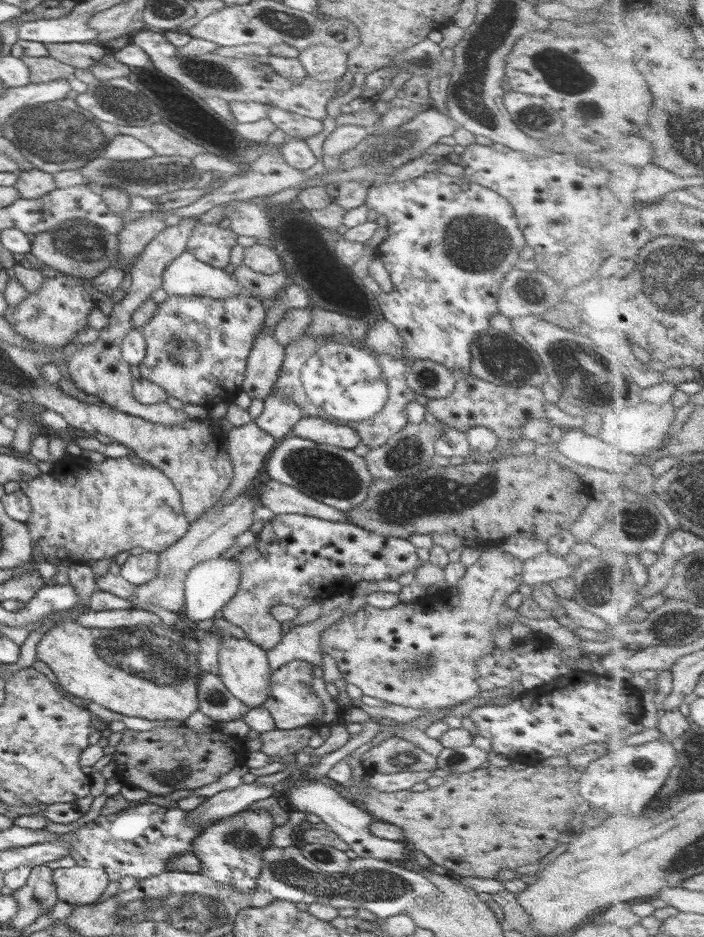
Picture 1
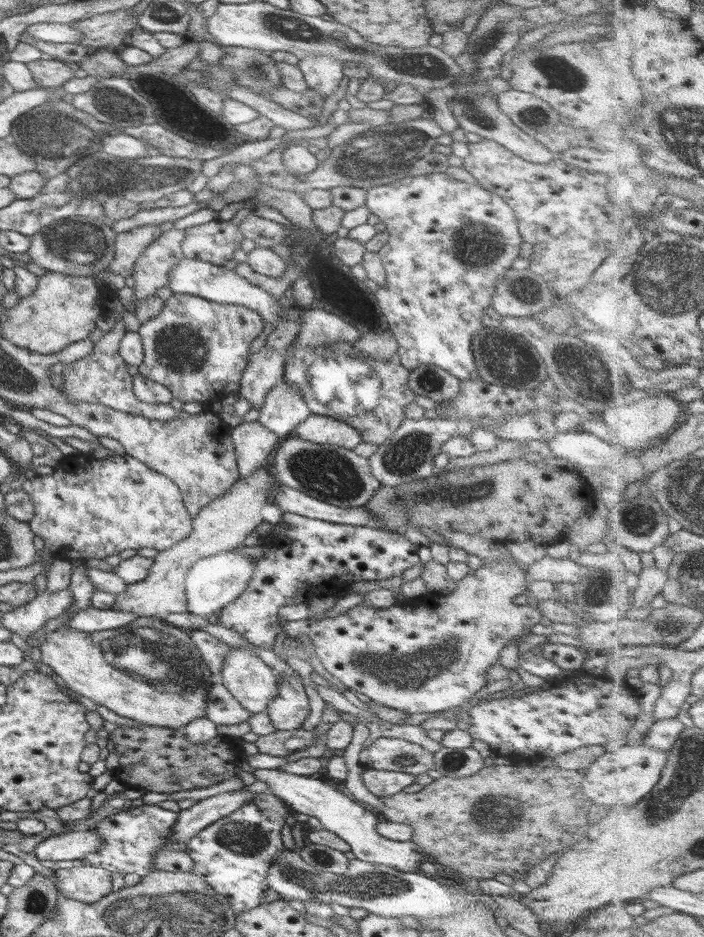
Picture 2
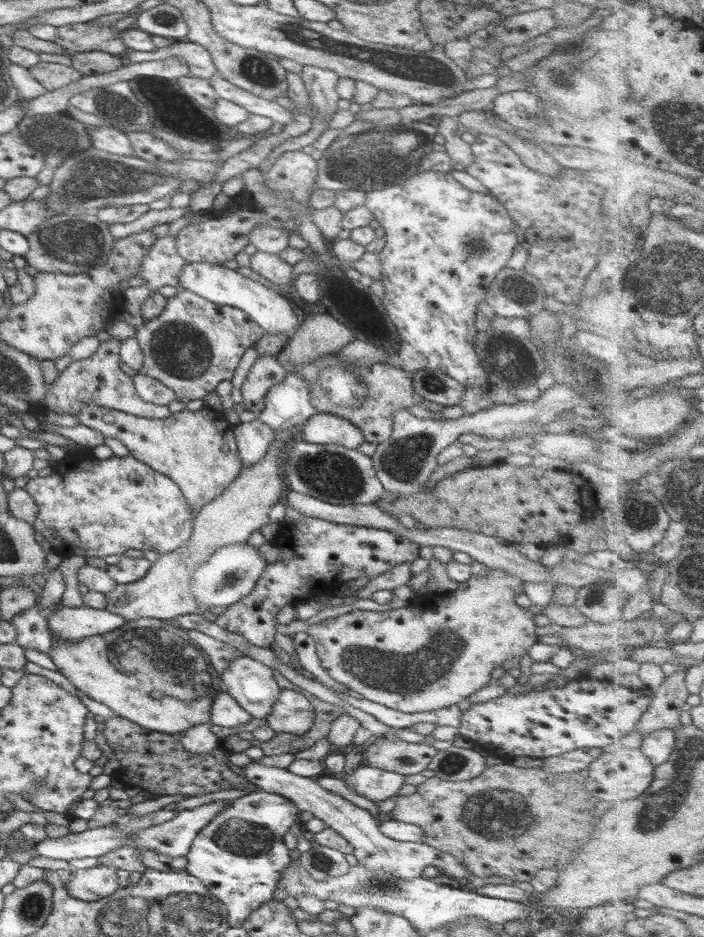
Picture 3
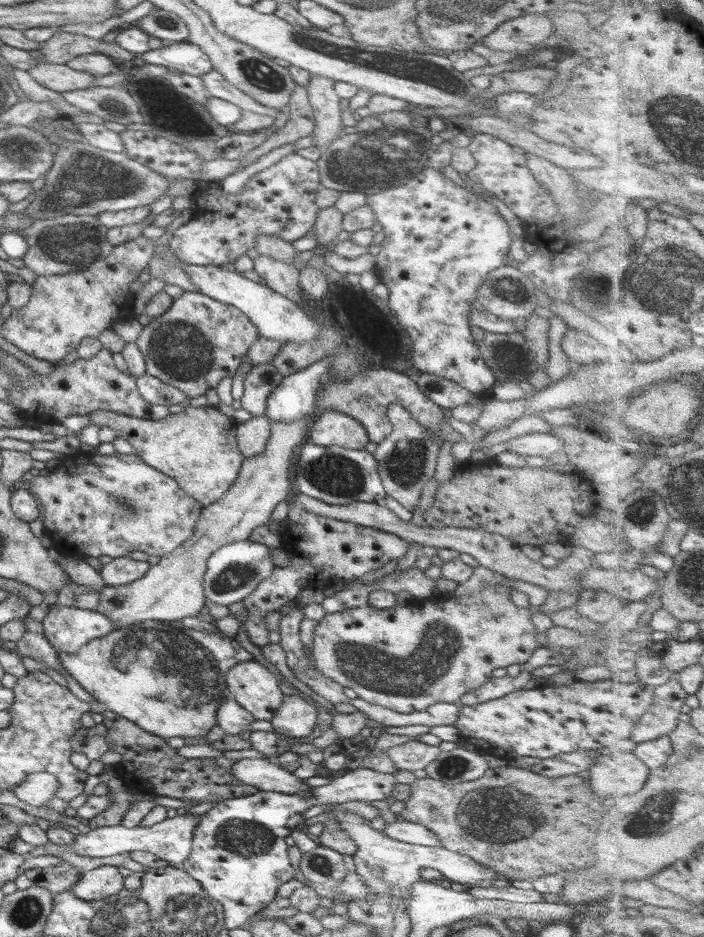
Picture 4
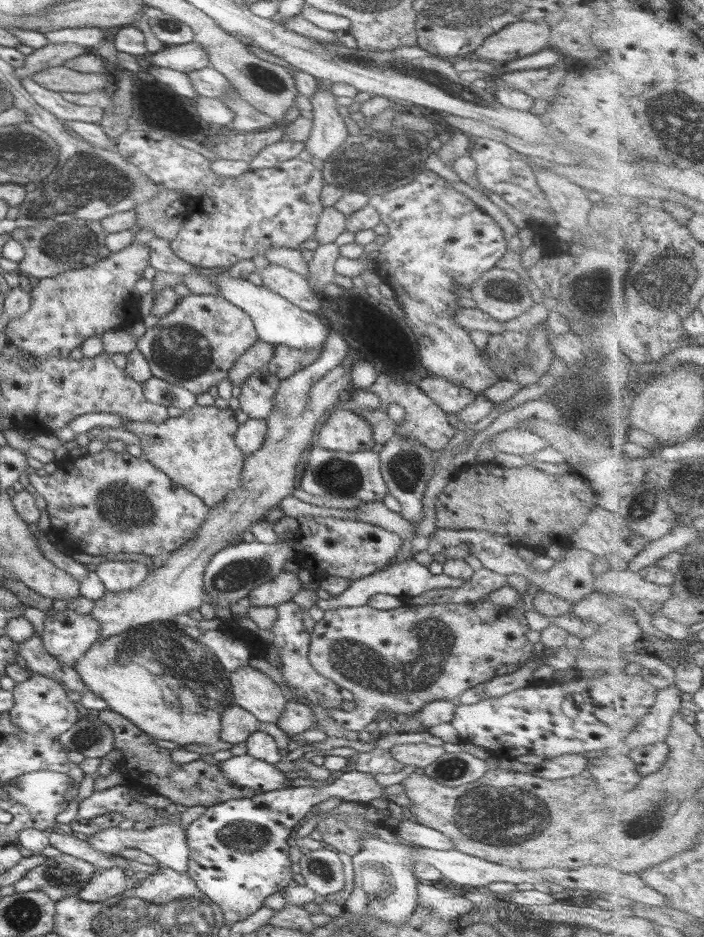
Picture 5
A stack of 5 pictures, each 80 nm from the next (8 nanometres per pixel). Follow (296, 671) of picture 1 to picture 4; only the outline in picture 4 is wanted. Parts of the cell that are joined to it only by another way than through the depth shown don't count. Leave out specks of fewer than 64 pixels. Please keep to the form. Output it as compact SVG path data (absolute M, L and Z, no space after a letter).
M284 694L268 721L277 735L303 738L315 730L316 709L297 695Z

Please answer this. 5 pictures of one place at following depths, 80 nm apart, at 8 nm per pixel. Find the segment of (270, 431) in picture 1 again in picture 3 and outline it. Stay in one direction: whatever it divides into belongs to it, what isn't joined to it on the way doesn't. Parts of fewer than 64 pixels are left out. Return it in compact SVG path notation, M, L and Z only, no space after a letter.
M289 373L286 374L281 383L275 384L267 390L263 410L257 414L257 418L275 432L299 428L307 419L315 414L315 409L309 403L309 385L301 381L297 375Z

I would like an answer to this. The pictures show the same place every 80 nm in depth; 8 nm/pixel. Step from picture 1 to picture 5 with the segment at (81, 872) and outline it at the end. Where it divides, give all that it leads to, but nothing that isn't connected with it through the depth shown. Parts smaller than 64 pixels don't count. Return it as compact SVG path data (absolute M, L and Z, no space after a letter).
M107 868L101 872L93 872L77 897L83 902L101 902L123 893L126 889L127 878L122 870Z

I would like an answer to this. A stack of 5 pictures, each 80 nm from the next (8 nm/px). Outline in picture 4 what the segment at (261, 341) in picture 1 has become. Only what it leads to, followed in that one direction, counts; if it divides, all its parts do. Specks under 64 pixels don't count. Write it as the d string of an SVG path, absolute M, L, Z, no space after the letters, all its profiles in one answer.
M270 362L259 364L252 368L243 381L243 395L239 401L239 407L252 417L265 414L265 400L269 392L279 386L283 376L274 370Z

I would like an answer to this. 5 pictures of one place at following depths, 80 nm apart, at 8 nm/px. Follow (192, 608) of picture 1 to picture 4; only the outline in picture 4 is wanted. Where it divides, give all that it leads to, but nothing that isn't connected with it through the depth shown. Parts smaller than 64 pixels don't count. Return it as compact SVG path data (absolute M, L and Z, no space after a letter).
M249 539L232 542L214 550L207 559L202 573L202 595L204 598L213 604L221 604L221 606L239 602L258 585L258 582L267 578L271 569L275 567L271 563L271 556L268 552L266 546L251 542Z

